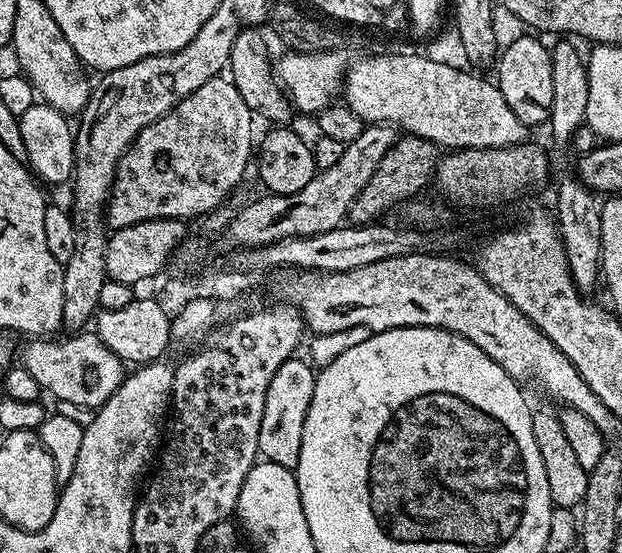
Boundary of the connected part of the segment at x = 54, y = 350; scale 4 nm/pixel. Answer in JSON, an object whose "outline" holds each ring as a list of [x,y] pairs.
{"outline":[[[81,330],[67,337],[69,340],[56,340],[60,338],[32,338],[27,342],[28,345],[21,347],[18,352],[19,367],[30,370],[30,375],[34,378],[34,382],[38,382],[41,393],[53,396],[56,400],[61,400],[64,404],[73,404],[76,408],[89,408],[95,410],[100,408],[110,398],[110,394],[114,394],[114,390],[118,390],[118,386],[126,375],[125,361],[118,358],[118,354],[114,354],[114,350],[110,350],[100,341],[99,336],[92,330]]]}

